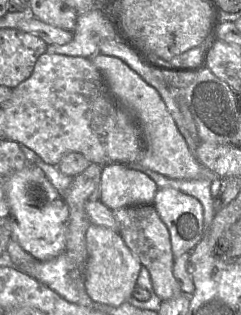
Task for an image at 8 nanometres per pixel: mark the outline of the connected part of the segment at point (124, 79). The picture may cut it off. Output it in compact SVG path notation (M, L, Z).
M96 54L88 57L102 74L107 88L115 101L134 118L141 132L143 151L138 163L152 171L172 179L210 179L217 176L203 167L190 151L185 139L169 113L158 91L144 81L125 62L114 56Z

